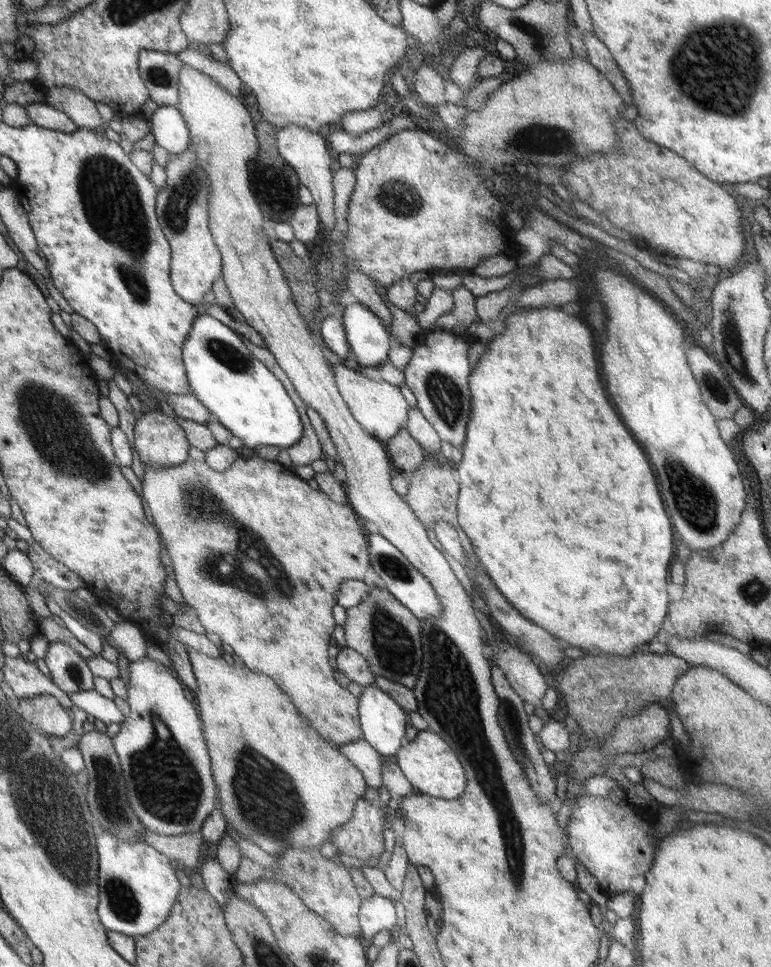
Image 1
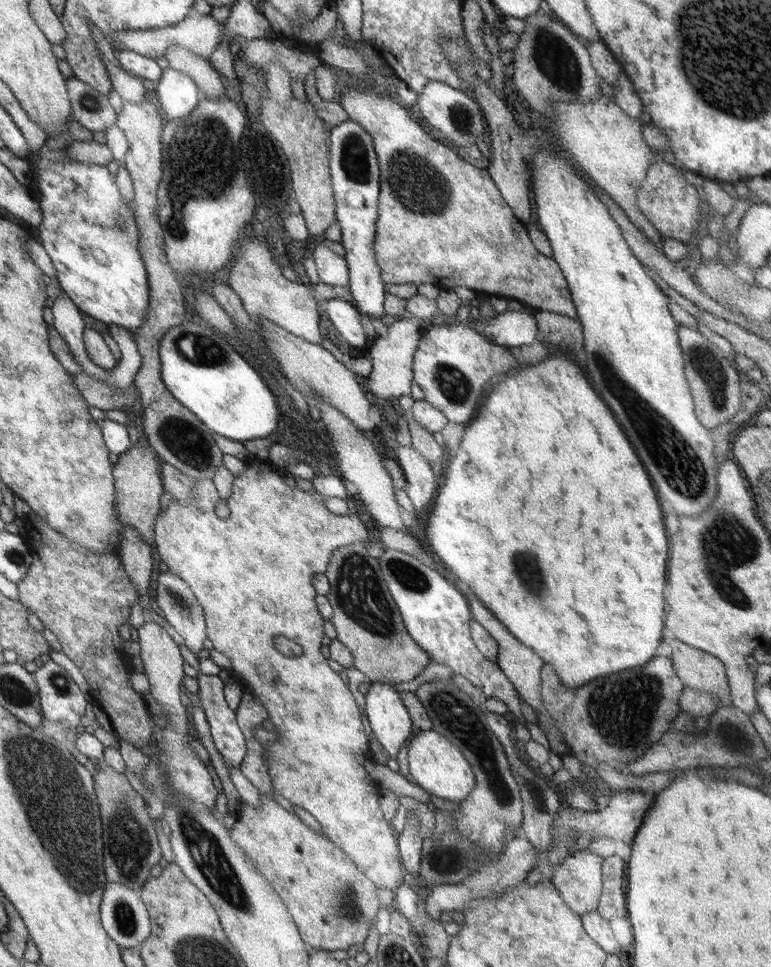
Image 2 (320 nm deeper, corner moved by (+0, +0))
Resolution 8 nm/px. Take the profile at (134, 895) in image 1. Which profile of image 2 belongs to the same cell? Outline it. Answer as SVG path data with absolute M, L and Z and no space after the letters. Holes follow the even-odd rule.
M105 884L99 915L103 930L119 950L137 948L149 936L150 920L139 892L123 884Z

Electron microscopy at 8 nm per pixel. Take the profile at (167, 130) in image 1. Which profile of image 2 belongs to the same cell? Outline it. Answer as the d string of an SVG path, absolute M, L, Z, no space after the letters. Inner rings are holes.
M166 67L155 83L157 102L168 120L186 115L201 98L197 85L186 74Z

